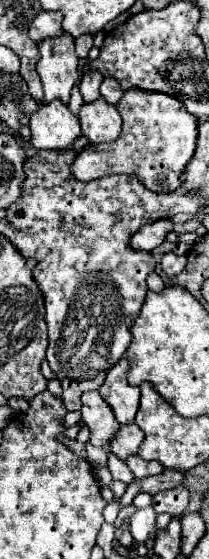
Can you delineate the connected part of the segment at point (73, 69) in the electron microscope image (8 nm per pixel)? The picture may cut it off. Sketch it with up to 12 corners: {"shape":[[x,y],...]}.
{"shape":[[74,38],[42,40],[40,104],[68,104],[78,80]]}

